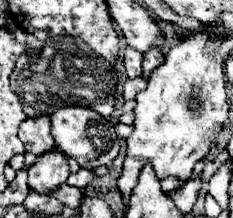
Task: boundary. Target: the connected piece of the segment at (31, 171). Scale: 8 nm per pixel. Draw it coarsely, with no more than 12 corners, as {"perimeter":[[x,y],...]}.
{"perimeter":[[52,150],[28,168],[30,190],[52,196],[70,168]]}

